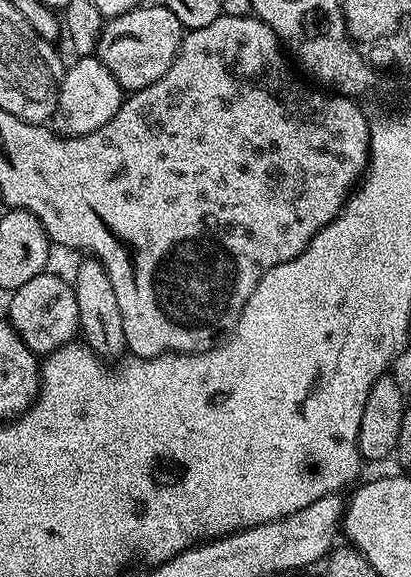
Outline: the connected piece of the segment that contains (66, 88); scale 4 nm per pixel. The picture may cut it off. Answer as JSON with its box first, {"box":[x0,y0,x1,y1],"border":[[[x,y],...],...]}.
{"box":[53,56,123,136],"border":[[[100,56],[77,57],[66,68],[65,77],[57,96],[57,111],[53,117],[54,128],[64,136],[81,136],[105,126],[119,111],[123,102],[121,84]]]}

